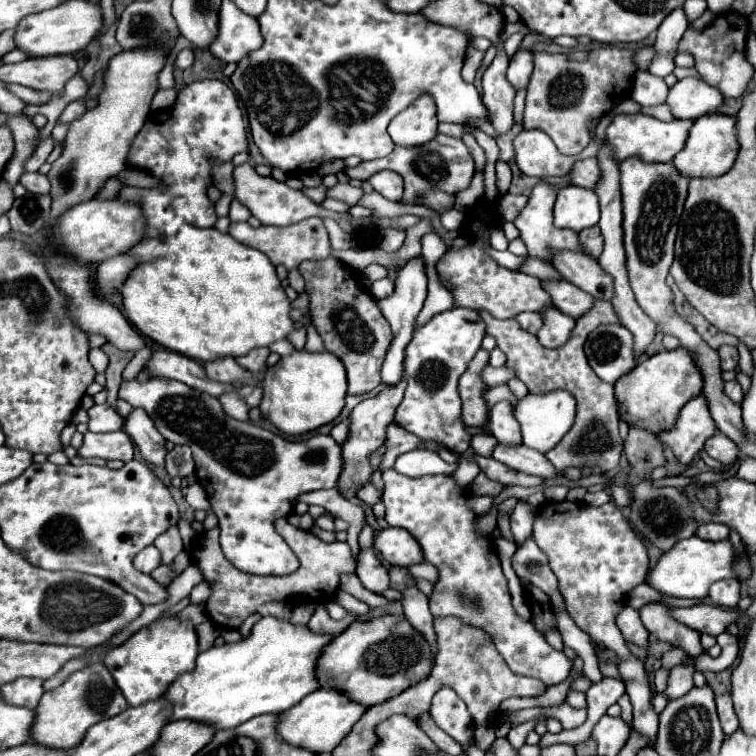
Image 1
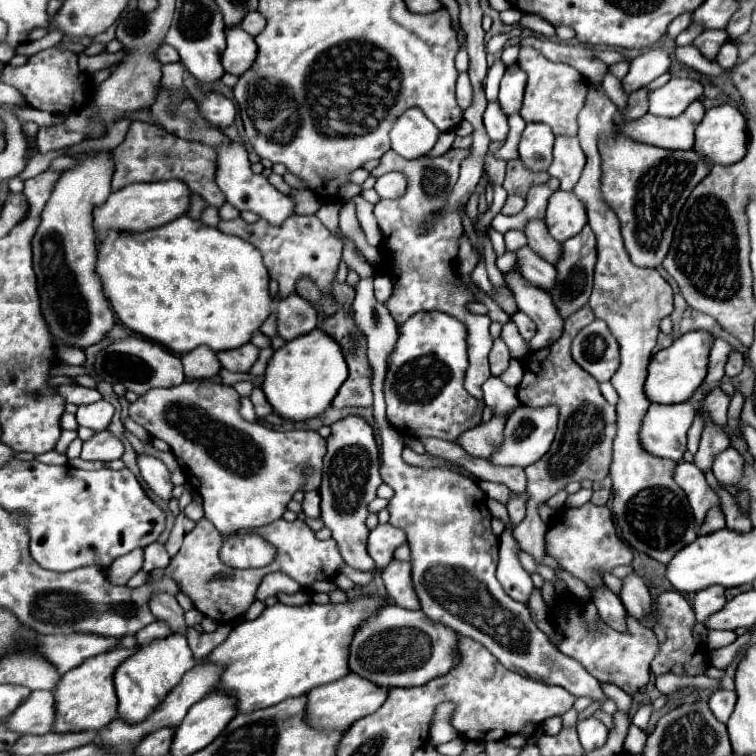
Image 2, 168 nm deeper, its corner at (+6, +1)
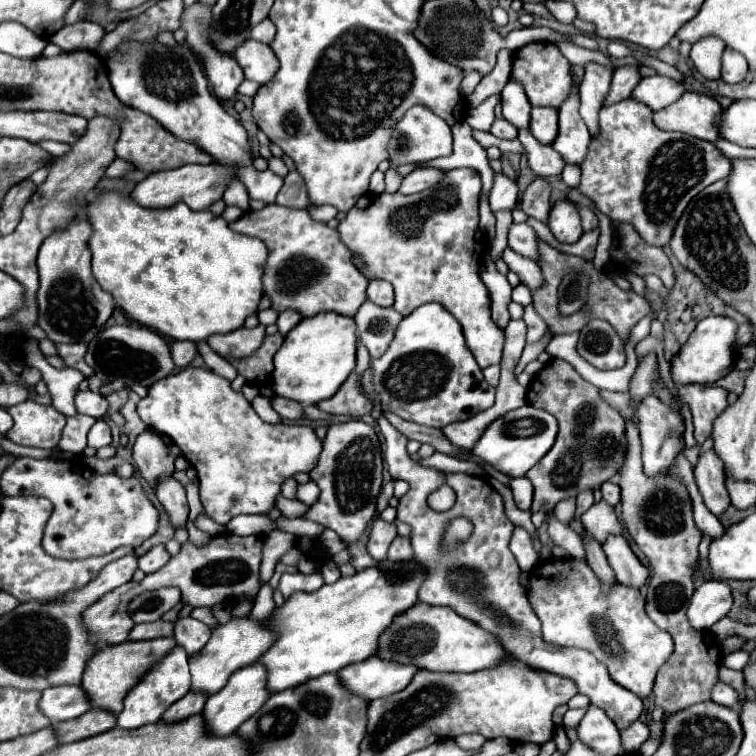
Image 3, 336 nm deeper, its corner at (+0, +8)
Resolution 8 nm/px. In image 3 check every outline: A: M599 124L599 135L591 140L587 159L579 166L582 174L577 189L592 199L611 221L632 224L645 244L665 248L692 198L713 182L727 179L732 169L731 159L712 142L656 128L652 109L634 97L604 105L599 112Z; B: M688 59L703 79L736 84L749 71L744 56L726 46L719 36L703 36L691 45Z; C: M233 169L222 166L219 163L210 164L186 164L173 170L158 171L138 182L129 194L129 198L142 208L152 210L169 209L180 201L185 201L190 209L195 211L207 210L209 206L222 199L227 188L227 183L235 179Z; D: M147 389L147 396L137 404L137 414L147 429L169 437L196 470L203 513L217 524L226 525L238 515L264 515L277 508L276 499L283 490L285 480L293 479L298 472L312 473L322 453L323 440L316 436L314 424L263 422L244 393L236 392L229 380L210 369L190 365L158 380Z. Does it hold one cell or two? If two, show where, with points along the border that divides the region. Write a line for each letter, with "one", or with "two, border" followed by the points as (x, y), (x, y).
A: one
B: two, border (727, 47), (720, 59), (720, 79)
C: one
D: one

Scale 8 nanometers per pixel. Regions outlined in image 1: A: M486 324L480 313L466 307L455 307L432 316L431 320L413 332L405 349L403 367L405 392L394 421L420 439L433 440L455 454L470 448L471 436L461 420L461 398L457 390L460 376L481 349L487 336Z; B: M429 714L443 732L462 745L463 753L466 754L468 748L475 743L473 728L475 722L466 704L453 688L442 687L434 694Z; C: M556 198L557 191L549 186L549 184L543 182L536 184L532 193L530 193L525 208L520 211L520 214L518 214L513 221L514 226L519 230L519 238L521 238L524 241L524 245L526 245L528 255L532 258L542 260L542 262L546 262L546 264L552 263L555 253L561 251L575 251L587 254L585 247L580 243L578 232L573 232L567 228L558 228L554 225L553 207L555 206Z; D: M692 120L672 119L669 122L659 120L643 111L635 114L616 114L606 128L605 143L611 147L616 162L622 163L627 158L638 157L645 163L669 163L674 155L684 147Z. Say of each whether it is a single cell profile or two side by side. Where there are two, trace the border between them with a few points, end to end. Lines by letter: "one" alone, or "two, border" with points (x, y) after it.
A: one
B: one
C: one
D: one

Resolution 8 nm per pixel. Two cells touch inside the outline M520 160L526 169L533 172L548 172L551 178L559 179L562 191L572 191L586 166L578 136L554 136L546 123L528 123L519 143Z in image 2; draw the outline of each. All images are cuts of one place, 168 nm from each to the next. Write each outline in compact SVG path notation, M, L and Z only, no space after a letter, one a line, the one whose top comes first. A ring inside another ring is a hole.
M528 123L519 143L520 160L526 169L547 172L553 160L555 136L546 123Z
M555 136L553 160L547 169L551 178L559 179L562 191L572 191L586 166L578 136Z

